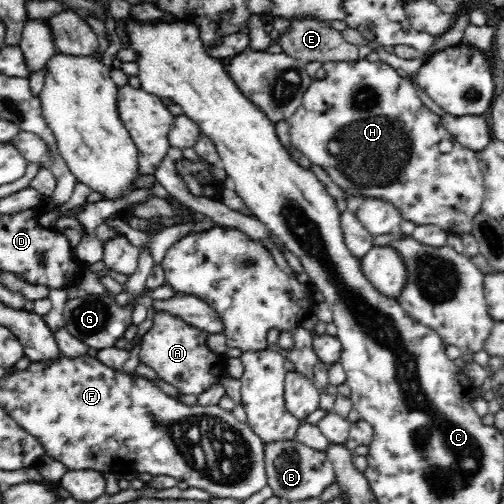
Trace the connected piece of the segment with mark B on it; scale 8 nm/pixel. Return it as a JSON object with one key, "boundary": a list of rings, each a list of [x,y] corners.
{"boundary":[[[284,440],[266,445],[265,455],[267,484],[278,498],[284,498],[288,502],[318,498],[328,490],[328,486],[335,483],[335,470],[326,451],[314,450],[297,440]]]}

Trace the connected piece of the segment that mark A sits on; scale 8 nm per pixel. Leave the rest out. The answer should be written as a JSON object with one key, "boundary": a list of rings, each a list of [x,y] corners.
{"boundary":[[[158,311],[153,316],[151,328],[141,340],[138,359],[140,363],[150,366],[157,378],[177,388],[179,394],[198,396],[217,383],[220,366],[224,362],[210,351],[207,338],[208,333],[204,329],[193,327],[168,311]]]}

